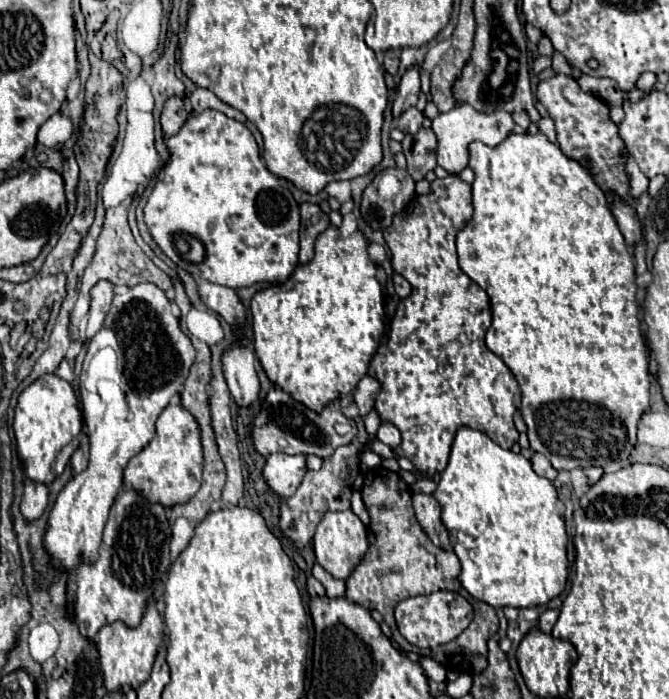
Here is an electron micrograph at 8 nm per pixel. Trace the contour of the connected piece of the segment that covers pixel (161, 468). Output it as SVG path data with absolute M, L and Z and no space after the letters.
M167 405L157 419L157 433L151 443L137 453L123 471L123 483L147 499L155 499L163 507L185 505L201 485L201 441L199 427L181 405Z

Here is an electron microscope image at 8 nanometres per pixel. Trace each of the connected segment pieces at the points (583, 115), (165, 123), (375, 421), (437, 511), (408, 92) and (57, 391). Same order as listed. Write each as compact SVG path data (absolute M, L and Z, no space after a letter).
M561 73L549 77L547 81L539 81L537 99L547 107L551 119L555 121L561 151L575 161L579 161L581 157L591 159L589 171L591 175L595 175L593 179L603 189L609 203L613 195L619 195L631 203L631 197L627 195L627 175L623 173L621 159L619 159L619 153L625 151L625 145L617 133L617 125L607 115L609 113L607 105L599 97L581 91L575 79Z
M171 97L171 99L165 103L165 107L163 107L163 111L161 111L161 117L159 117L163 135L165 135L165 137L171 137L171 135L179 133L179 129L183 127L187 115L189 115L189 113L187 113L187 107L185 107L185 101L179 99L179 97Z
M371 411L371 413L365 417L365 429L367 429L367 435L369 435L369 443L371 443L371 441L377 441L375 433L377 433L377 429L379 429L379 425L381 425L379 415L377 415L375 411Z
M413 493L413 509L415 509L417 521L421 523L423 531L431 539L431 543L445 551L451 551L449 533L441 521L441 507L435 501L435 497L423 495L423 493Z
M411 65L399 83L397 89L397 97L393 101L393 117L399 117L405 109L413 107L417 103L417 95L421 91L421 77L419 77L419 69L417 65Z
M57 375L39 377L19 395L13 431L17 441L17 455L23 461L25 477L49 485L57 475L63 473L69 457L79 445L81 411L77 407L77 395L73 387Z

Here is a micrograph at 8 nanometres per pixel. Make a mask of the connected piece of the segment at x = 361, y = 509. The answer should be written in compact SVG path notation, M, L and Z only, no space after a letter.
M354 490L351 497L351 509L364 523L366 527L369 527L369 514L363 503L360 491Z

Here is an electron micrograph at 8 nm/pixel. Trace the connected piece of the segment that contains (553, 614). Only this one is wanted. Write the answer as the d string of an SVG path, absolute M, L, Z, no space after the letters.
M547 609L545 613L541 613L541 617L539 617L539 631L543 631L543 633L551 633L551 629L553 629L553 625L555 625L555 621L557 621L557 609Z

